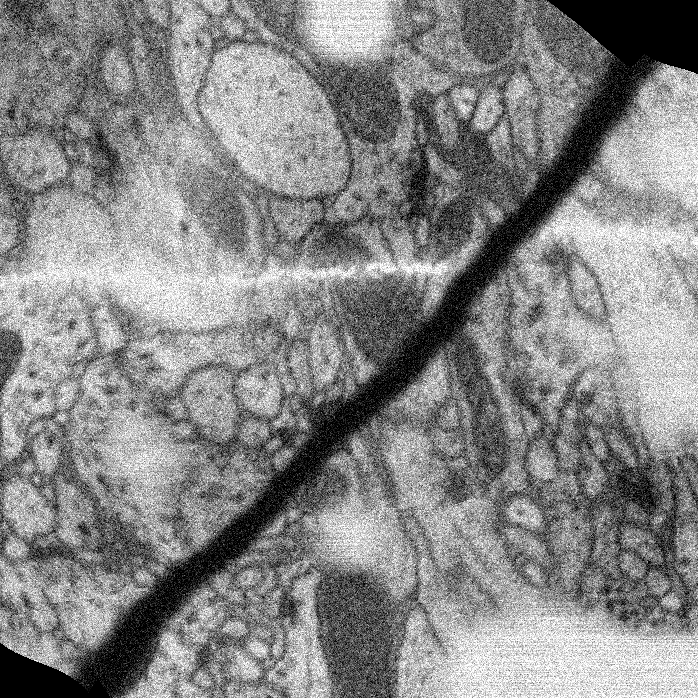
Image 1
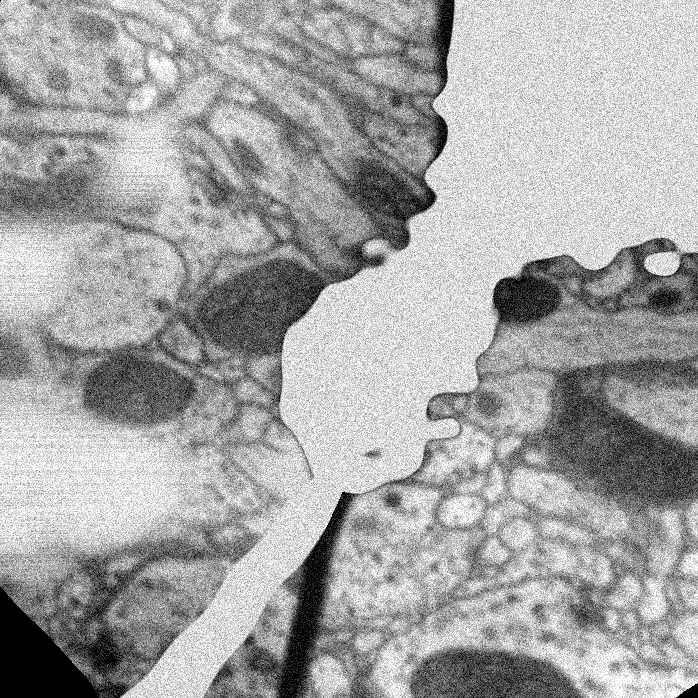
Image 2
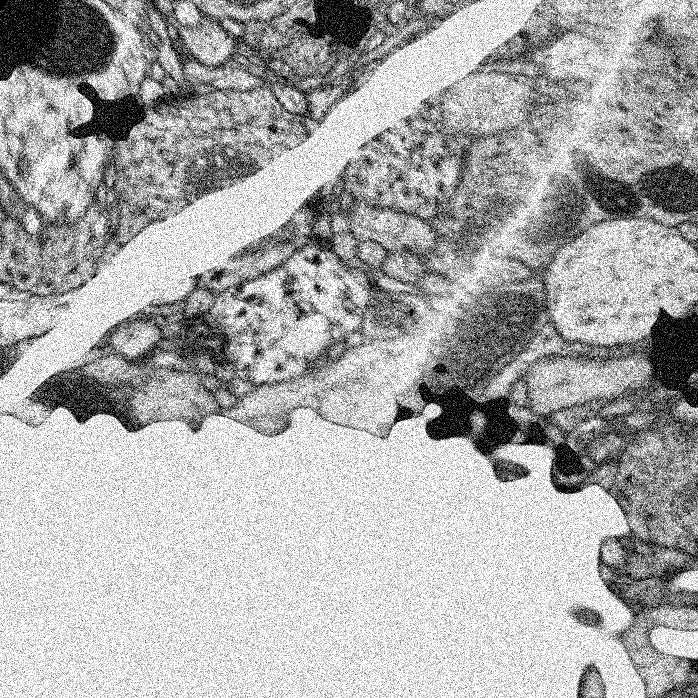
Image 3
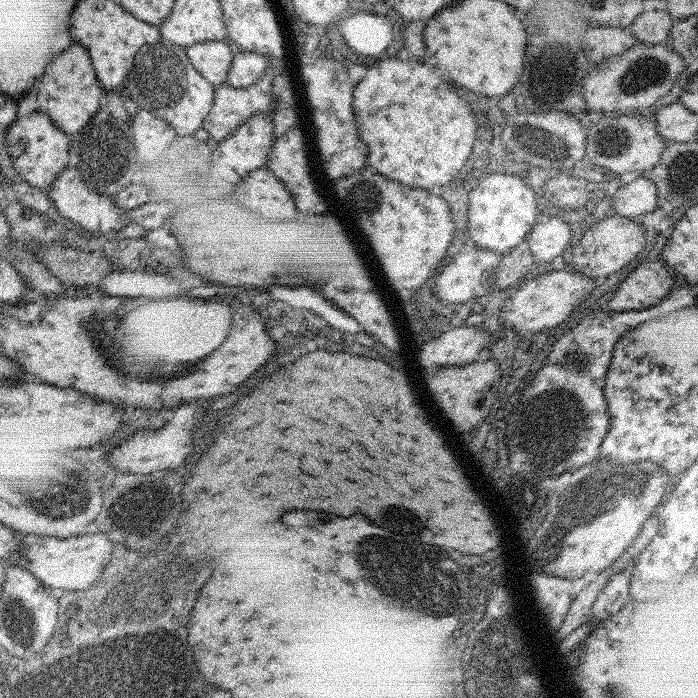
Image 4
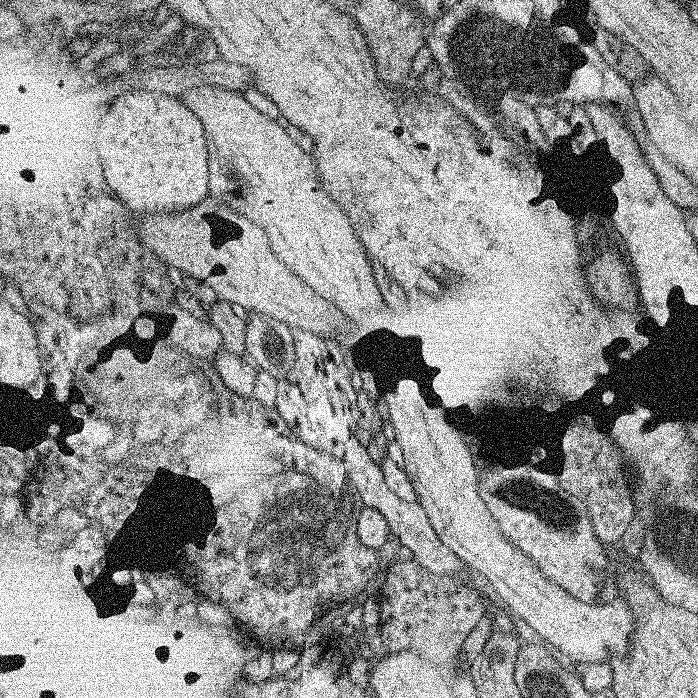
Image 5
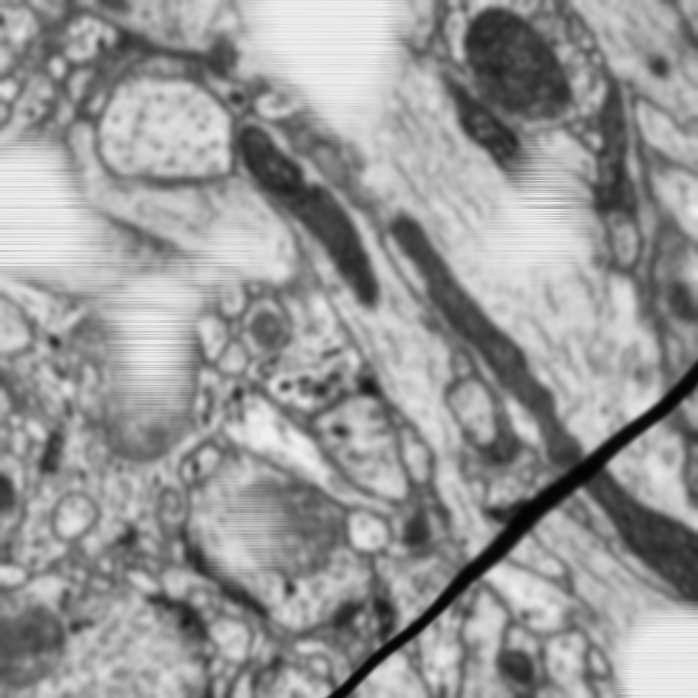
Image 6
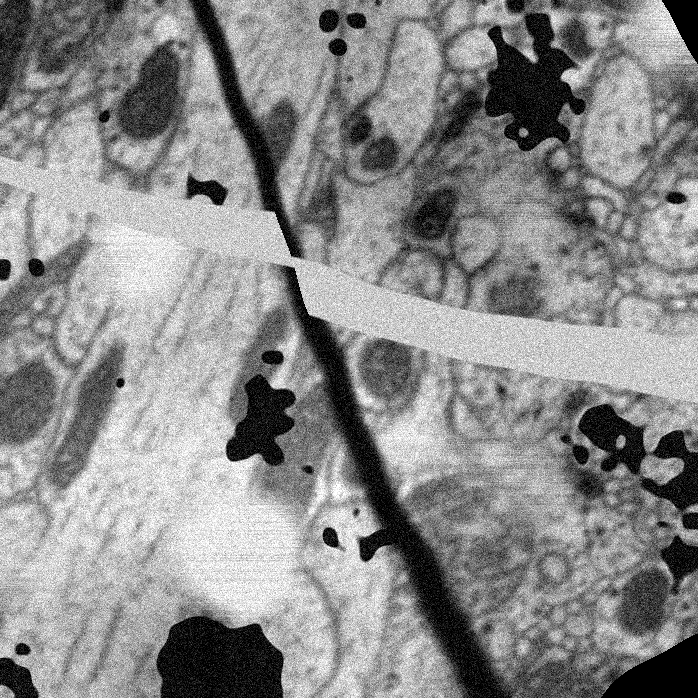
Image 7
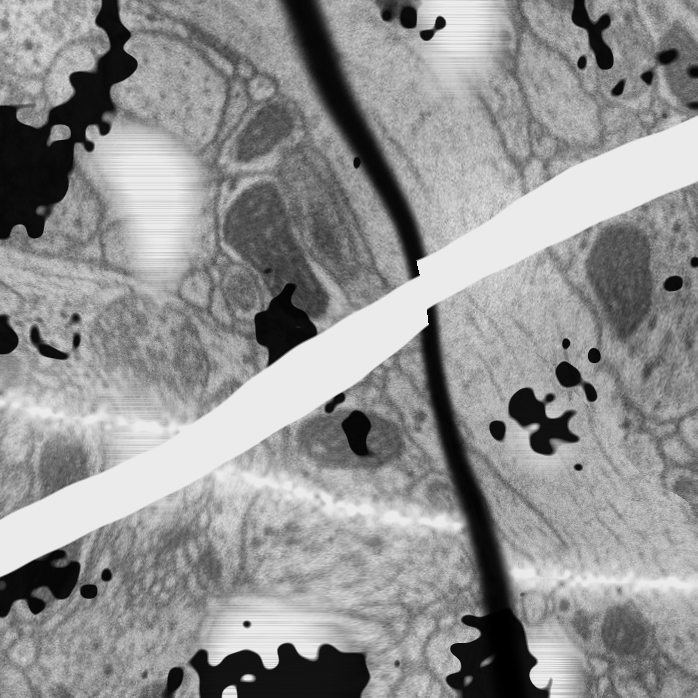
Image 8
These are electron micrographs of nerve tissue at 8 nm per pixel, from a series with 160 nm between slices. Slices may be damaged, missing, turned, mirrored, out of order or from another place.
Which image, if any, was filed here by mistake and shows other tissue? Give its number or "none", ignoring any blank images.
4

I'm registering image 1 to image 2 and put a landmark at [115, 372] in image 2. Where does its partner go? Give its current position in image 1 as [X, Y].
[217, 169]

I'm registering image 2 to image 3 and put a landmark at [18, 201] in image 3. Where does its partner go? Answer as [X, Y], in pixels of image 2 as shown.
[597, 602]

